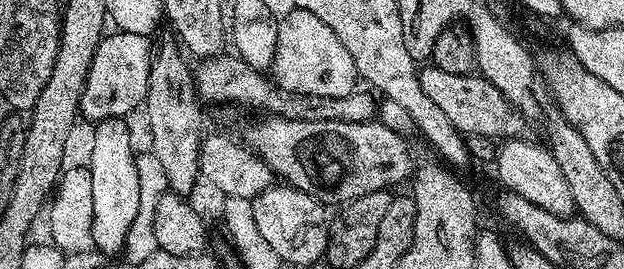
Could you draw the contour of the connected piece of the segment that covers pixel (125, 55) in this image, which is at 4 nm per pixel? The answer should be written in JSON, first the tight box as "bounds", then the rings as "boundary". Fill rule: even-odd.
{"bounds":[80,30,154,122],"boundary":[[[113,30],[102,36],[87,74],[80,115],[96,122],[125,118],[129,112],[142,107],[147,98],[154,51],[154,41],[143,34]]]}

